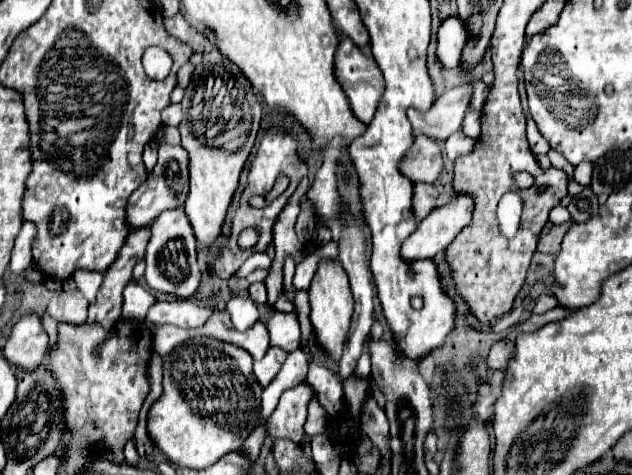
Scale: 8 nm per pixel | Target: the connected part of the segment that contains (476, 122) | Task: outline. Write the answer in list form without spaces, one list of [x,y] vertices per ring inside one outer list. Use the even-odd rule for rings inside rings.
[[[472,108],[466,113],[461,129],[467,137],[472,137],[476,140],[479,138],[481,132],[480,118],[481,112]]]

